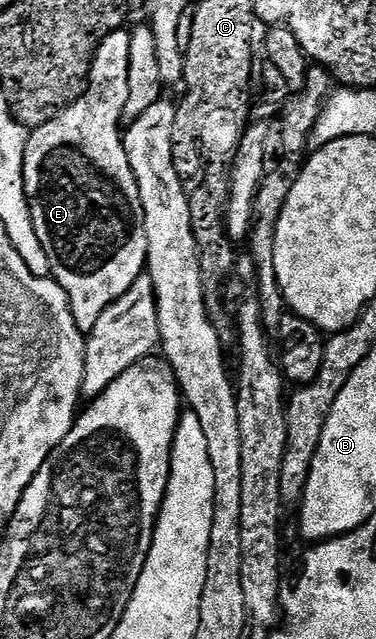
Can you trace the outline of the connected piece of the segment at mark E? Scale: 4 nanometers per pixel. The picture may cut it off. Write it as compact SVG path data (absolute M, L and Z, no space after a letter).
M127 29L116 30L110 36L102 39L99 48L96 49L96 58L92 61L92 72L88 76L88 84L84 93L75 102L65 106L55 118L51 118L46 124L35 127L29 133L26 152L24 153L24 191L28 197L28 207L34 224L34 232L38 236L39 242L42 243L42 248L46 248L46 259L49 261L51 277L55 278L56 283L66 292L74 316L74 324L78 324L81 332L92 330L94 324L98 324L98 316L102 316L102 312L106 312L106 308L110 308L110 304L114 304L114 300L118 300L118 296L122 296L126 292L126 288L130 288L130 284L134 284L134 280L138 280L145 273L148 261L148 241L146 240L146 232L142 228L144 225L144 209L138 192L138 180L130 168L130 160L126 156L122 137L122 125L120 126L120 122L122 123L122 119L125 117L124 105L127 102L130 48L131 33Z

